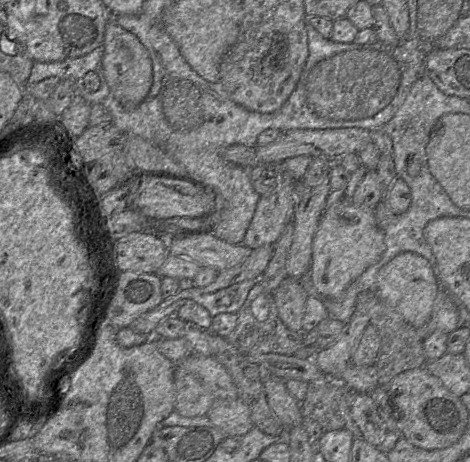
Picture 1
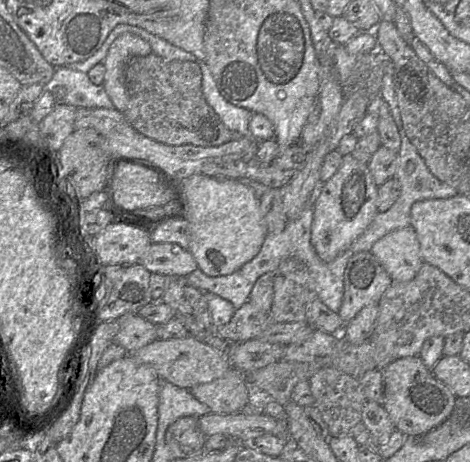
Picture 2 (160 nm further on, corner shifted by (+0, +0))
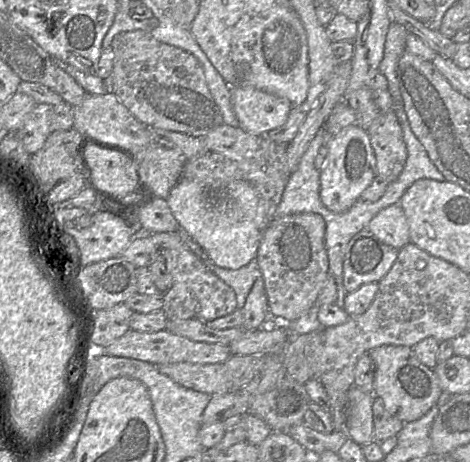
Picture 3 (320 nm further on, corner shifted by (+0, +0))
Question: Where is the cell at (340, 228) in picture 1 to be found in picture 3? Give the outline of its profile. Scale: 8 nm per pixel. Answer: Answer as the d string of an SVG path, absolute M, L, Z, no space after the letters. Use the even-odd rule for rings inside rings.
M355 124L328 136L325 145L328 153L320 170L320 199L334 213L347 211L376 177L376 161L367 131Z

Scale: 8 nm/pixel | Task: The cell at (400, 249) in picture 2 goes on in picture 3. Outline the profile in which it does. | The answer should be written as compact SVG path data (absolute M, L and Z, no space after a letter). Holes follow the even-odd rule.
M399 204L380 210L367 228L380 242L397 250L410 242L409 226Z

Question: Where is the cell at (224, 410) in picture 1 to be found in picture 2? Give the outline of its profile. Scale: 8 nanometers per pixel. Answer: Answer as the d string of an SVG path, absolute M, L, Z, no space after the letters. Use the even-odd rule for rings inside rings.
M231 367L226 374L209 383L198 384L189 389L212 413L233 414L249 405L247 382L243 372Z

